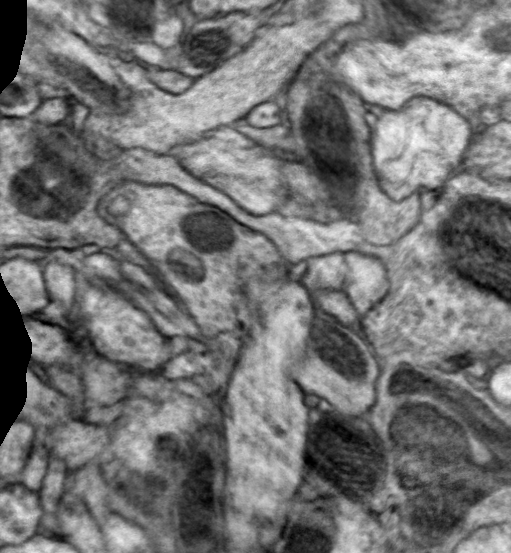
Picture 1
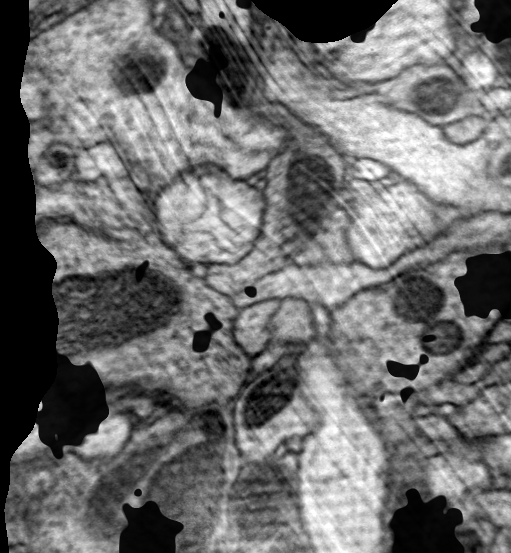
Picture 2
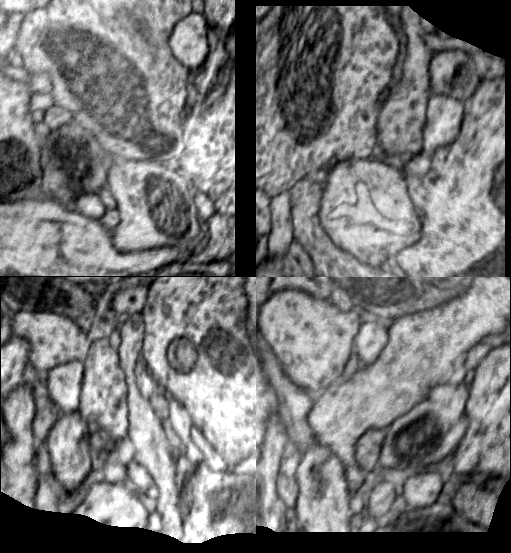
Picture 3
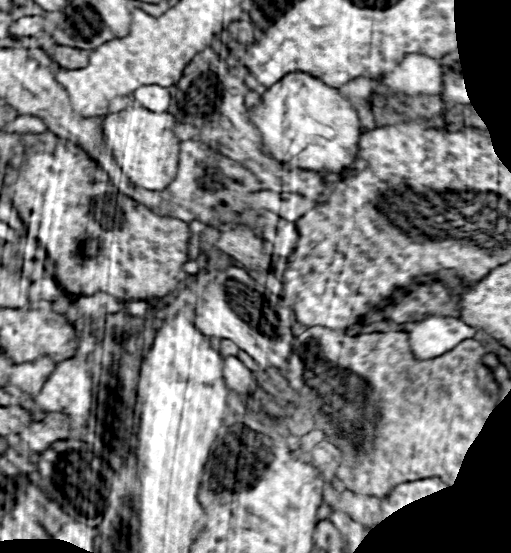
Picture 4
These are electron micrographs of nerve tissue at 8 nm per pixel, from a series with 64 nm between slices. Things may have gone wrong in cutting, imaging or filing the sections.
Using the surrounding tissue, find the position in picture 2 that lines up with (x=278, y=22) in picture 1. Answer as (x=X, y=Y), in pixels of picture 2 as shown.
(x=347, y=96)

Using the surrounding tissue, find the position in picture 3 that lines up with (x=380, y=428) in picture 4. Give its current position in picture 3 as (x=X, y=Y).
(x=96, y=42)

